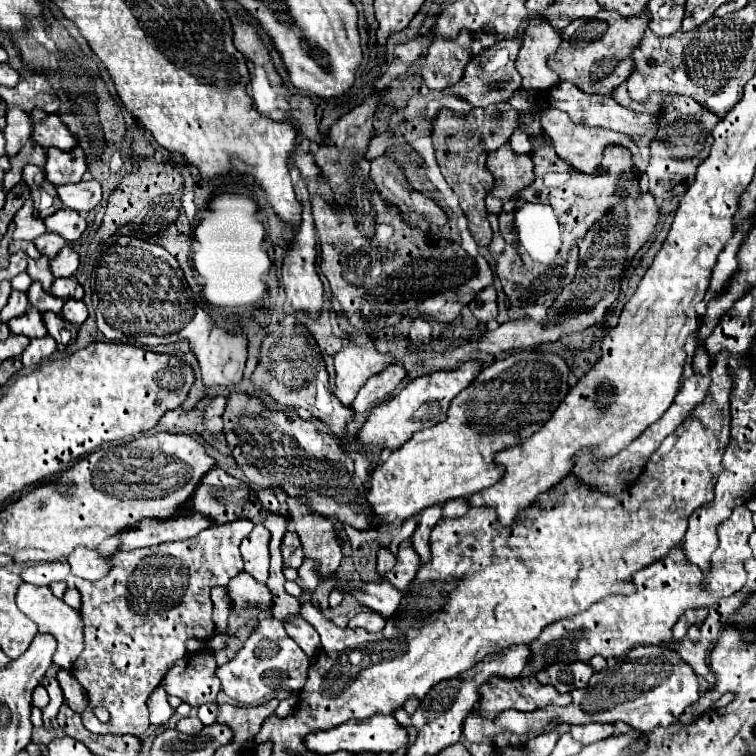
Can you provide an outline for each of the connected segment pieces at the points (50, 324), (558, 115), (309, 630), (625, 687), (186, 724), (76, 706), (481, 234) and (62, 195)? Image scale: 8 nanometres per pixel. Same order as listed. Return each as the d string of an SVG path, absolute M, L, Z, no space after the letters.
M49 311L49 313L43 315L43 321L45 321L45 327L47 327L49 335L51 335L55 341L59 341L59 331L61 331L61 329L69 329L71 335L73 335L73 341L77 339L77 327L75 327L75 325L69 325L61 315L55 315L55 313Z
M549 109L549 111L541 111L541 125L545 129L545 133L551 137L553 141L553 147L557 151L557 155L567 161L569 165L573 165L573 169L581 171L581 173L597 173L599 171L599 163L601 163L601 157L603 157L603 149L607 145L623 145L627 147L633 157L639 155L639 149L637 145L631 141L631 137L627 135L621 135L621 133L615 133L615 131L609 131L609 129L601 129L601 127L585 127L585 125L575 125L569 115L565 115L563 111L557 111L557 109Z
M289 617L285 619L287 633L303 647L303 651L313 659L319 651L319 635L311 623L307 623L303 617Z
M635 647L629 651L629 655L617 659L613 665L595 671L589 679L589 685L585 689L575 689L571 693L573 701L567 707L543 707L537 711L501 711L501 715L487 719L481 717L477 711L465 717L463 723L463 739L469 743L487 743L493 745L495 737L499 733L511 731L517 735L527 733L541 733L545 727L563 725L563 723L575 723L575 725L587 725L587 723L617 723L623 721L635 731L649 731L657 725L669 727L673 725L679 715L693 705L699 695L699 683L693 673L693 669L671 649L663 647Z
M189 715L189 717L183 717L175 729L181 733L187 733L187 735L197 735L197 731L201 731L201 727L203 727L203 723L197 719L197 715Z
M63 669L63 671L57 673L57 681L59 681L61 689L63 689L65 703L73 711L77 711L77 713L85 711L85 689L77 683L77 679L73 679L73 673L67 671L67 669Z
M497 103L489 105L487 109L473 109L467 115L457 115L449 109L439 111L437 121L433 123L433 145L435 145L435 157L441 167L441 173L449 187L459 197L459 205L467 215L469 229L475 237L475 241L481 247L487 247L491 243L491 225L487 221L487 209L485 209L485 195L493 189L493 175L487 169L487 157L497 147L505 145L511 133L517 127L519 111L513 109L509 103Z
M83 179L73 185L61 185L57 187L57 195L61 199L61 205L67 209L75 209L79 213L87 213L101 201L101 185L95 179Z

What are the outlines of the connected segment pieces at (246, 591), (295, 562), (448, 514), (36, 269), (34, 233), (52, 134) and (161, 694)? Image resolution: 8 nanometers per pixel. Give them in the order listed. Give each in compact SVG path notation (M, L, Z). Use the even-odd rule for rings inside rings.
M247 571L237 573L227 583L227 595L231 599L231 613L239 615L245 611L271 611L273 595L265 583L257 583Z
M295 531L285 533L285 539L281 543L281 555L283 555L283 567L293 567L293 569L301 567L303 549L301 549L301 541L297 539Z
M453 499L441 505L443 513L441 519L455 519L455 517L463 517L467 513L467 499Z
M41 255L39 259L29 259L27 273L29 273L29 277L33 281L39 281L45 287L45 291L49 291L51 289L51 283L55 281L55 277L49 271L49 259L45 255Z
M27 199L25 205L15 213L13 217L15 223L15 233L13 239L25 239L25 241L35 241L39 235L43 235L47 229L43 225L43 221L35 215L33 209L33 201Z
M33 109L31 119L33 119L33 135L31 135L33 143L45 149L57 147L61 151L71 151L75 147L75 139L67 131L67 127L61 123L59 115L45 113L41 109Z
M163 685L157 687L157 691L153 691L153 695L149 697L147 705L149 705L153 725L165 725L173 715L173 707L167 701L167 693L165 693Z

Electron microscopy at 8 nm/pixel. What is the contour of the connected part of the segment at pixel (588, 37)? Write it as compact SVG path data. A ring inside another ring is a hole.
M649 9L633 19L621 19L617 11L599 11L595 19L575 19L561 31L561 45L553 57L549 57L549 67L559 73L561 81L575 83L585 93L611 95L611 91L629 79L633 71L633 51L641 43L643 33L649 29ZM583 23L583 35L581 35ZM603 23L601 31L599 25Z

